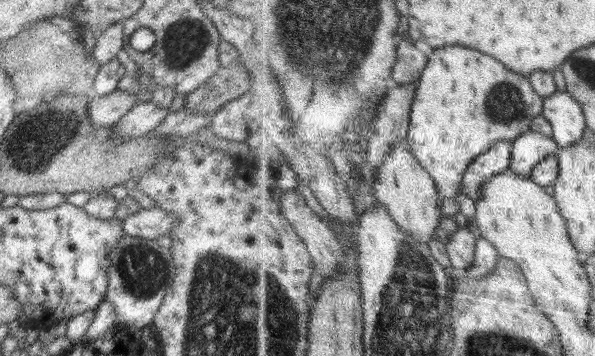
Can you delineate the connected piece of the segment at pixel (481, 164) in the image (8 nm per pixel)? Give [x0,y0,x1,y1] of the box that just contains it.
[463,141,514,203]

